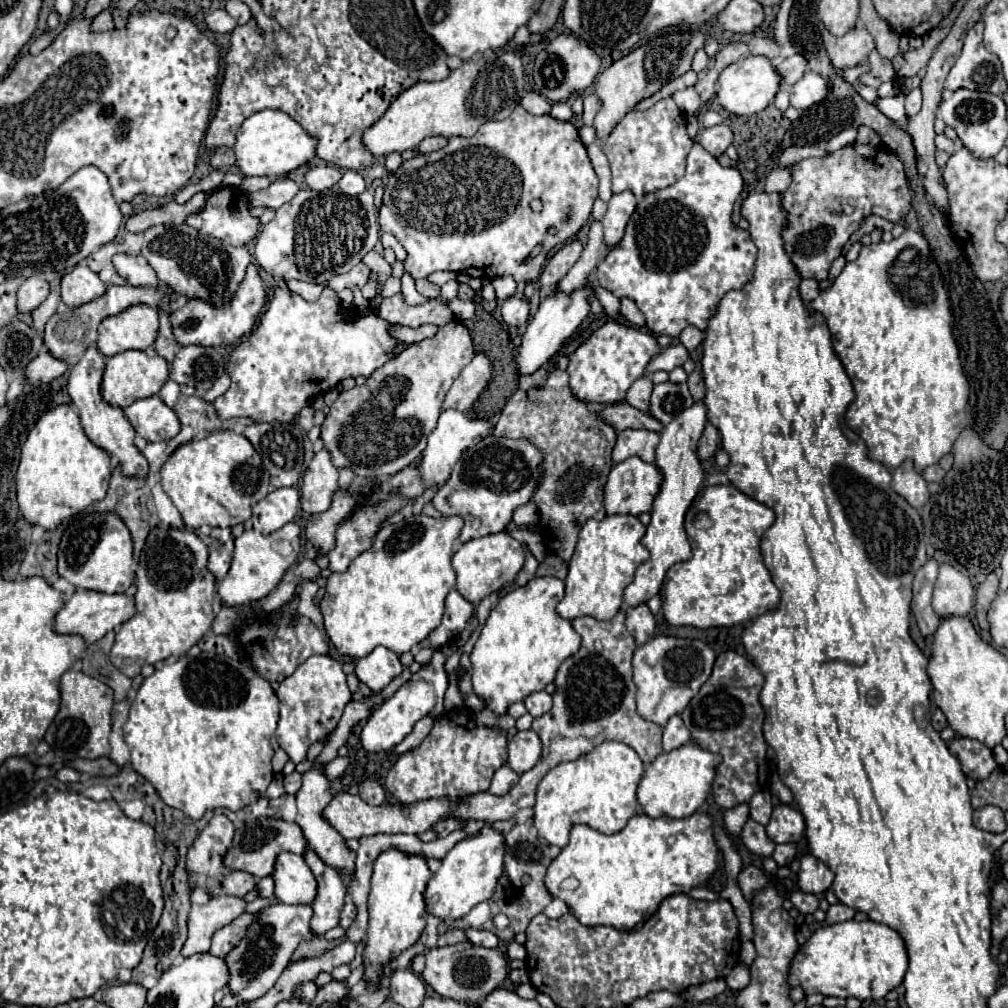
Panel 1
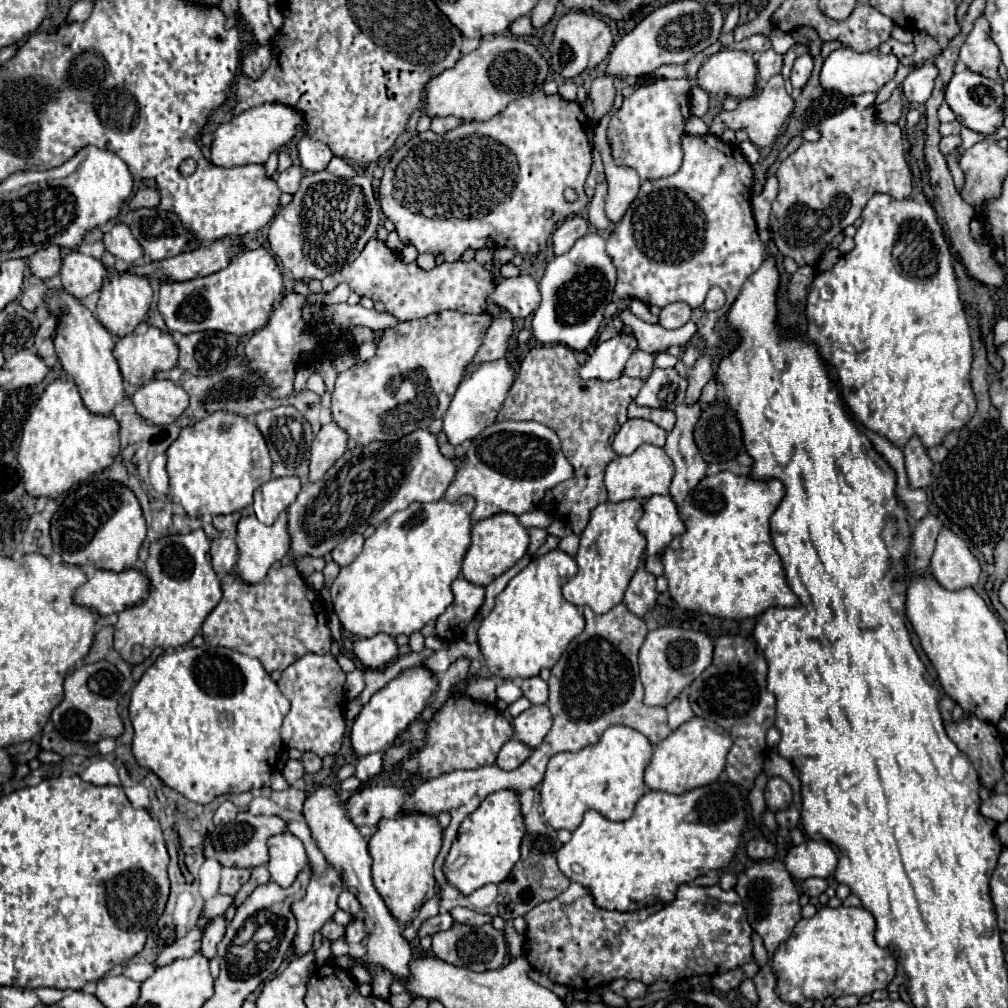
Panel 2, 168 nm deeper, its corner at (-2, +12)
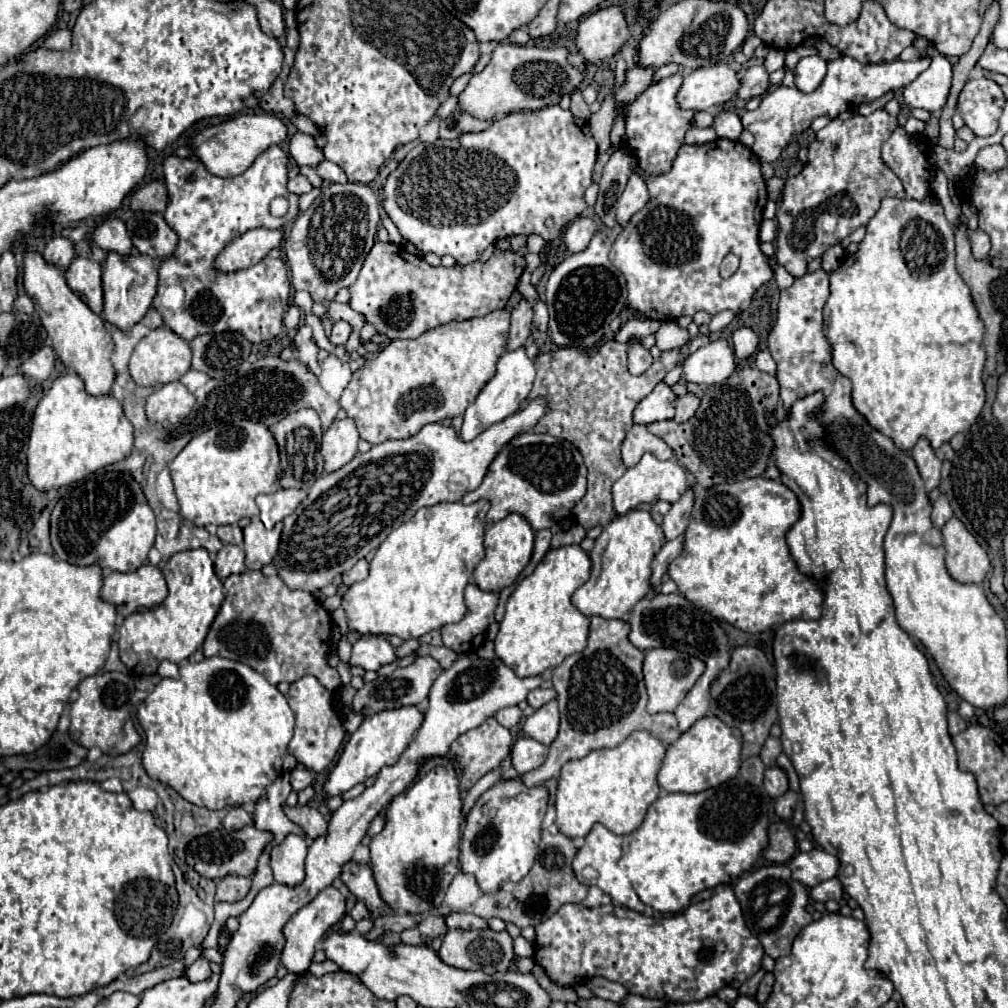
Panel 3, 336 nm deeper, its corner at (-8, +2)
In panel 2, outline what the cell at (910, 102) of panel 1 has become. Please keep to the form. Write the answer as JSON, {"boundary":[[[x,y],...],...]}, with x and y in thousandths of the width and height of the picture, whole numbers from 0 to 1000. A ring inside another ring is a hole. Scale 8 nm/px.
{"boundary":[[[918,60],[914,65],[906,67],[904,73],[898,77],[896,81],[896,93],[904,103],[916,103],[922,99],[926,85],[928,85],[928,77],[930,77],[932,69],[928,65],[926,60]]]}

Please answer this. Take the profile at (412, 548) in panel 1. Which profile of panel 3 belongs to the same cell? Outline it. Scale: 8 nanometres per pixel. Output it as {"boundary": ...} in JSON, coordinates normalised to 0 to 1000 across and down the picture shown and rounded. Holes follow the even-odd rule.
{"boundary":[[[483,496],[471,500],[434,500],[418,504],[408,516],[392,524],[382,538],[374,544],[372,554],[366,562],[366,571],[360,577],[348,579],[340,591],[340,605],[344,609],[346,625],[352,625],[360,631],[396,631],[400,635],[418,633],[428,625],[436,625],[441,619],[455,617],[461,611],[459,585],[465,579],[465,573],[471,562],[479,556],[479,528],[481,528],[481,510],[485,506]]]}

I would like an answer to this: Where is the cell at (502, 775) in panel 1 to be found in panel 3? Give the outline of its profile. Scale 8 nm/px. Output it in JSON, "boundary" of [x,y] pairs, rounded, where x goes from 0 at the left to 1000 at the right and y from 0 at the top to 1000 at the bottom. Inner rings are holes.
{"boundary":[[[515,732],[507,742],[507,758],[509,764],[517,770],[521,766],[527,766],[535,762],[543,752],[543,740],[527,734],[527,732]]]}

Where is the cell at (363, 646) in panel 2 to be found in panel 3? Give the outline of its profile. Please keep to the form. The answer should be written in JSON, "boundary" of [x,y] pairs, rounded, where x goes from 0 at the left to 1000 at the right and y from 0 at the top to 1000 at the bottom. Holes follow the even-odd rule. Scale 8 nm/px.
{"boundary":[[[360,631],[350,639],[348,659],[362,665],[376,665],[382,659],[394,655],[392,643],[380,631]]]}

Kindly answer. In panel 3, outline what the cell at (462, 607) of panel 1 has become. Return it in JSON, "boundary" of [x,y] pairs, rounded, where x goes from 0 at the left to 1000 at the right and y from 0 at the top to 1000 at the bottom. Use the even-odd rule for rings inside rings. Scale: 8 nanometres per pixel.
{"boundary":[[[465,579],[461,583],[461,599],[463,607],[459,615],[438,623],[439,639],[457,649],[471,647],[479,639],[481,625],[491,615],[493,589],[475,585],[471,579]]]}

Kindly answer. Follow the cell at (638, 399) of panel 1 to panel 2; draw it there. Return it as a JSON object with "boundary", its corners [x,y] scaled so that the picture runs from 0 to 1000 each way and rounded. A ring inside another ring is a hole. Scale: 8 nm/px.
{"boundary":[[[630,347],[622,361],[620,361],[620,371],[622,373],[628,373],[628,375],[636,375],[636,377],[642,377],[644,375],[644,369],[648,367],[648,351],[644,349],[638,349],[638,347]]]}

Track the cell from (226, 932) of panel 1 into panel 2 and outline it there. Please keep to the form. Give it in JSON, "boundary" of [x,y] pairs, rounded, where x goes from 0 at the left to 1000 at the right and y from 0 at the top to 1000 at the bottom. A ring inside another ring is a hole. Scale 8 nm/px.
{"boundary":[[[217,909],[217,911],[213,911],[213,915],[205,921],[205,925],[201,927],[201,931],[199,931],[199,940],[197,940],[197,946],[201,946],[203,950],[211,950],[211,948],[215,948],[215,937],[217,937],[217,933],[219,933],[219,929],[223,927],[223,911],[221,909]]]}

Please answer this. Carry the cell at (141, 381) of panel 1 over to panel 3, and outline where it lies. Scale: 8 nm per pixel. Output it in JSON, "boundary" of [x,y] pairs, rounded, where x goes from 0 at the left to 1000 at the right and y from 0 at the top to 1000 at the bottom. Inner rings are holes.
{"boundary":[[[164,323],[150,327],[142,337],[138,337],[138,341],[134,343],[130,357],[128,357],[128,371],[130,371],[130,375],[136,383],[156,385],[156,383],[174,379],[188,365],[189,365],[189,345],[188,345],[188,341]]]}

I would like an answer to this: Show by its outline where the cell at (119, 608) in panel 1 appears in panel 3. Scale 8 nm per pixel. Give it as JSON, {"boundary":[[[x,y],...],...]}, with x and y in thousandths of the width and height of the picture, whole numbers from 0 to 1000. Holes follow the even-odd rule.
{"boundary":[[[142,560],[138,565],[122,569],[108,567],[102,573],[98,593],[112,599],[120,611],[128,611],[138,605],[158,601],[166,591],[166,581],[160,565],[150,560]]]}

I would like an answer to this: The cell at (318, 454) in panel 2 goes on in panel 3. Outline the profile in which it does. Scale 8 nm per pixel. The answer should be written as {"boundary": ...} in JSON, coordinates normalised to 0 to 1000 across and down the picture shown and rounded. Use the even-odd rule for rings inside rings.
{"boundary":[[[348,415],[330,419],[326,427],[320,429],[320,438],[318,438],[322,468],[324,470],[332,468],[340,464],[344,458],[348,458],[350,452],[354,450],[354,438],[356,438],[356,431]]]}

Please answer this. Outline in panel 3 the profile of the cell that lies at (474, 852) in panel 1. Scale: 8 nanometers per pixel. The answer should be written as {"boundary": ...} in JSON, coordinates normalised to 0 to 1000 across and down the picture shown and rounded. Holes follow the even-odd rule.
{"boundary":[[[515,772],[491,776],[469,800],[459,823],[455,855],[461,867],[471,869],[479,887],[495,883],[501,875],[515,875],[527,863],[537,833],[537,813],[545,788],[539,780],[523,782]]]}

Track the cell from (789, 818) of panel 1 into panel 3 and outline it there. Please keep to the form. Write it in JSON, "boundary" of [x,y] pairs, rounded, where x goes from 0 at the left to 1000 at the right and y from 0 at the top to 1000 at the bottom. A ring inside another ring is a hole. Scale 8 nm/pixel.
{"boundary":[[[771,760],[761,762],[759,764],[759,786],[769,794],[769,792],[777,790],[781,784],[783,784],[781,768],[775,762],[771,762]]]}

